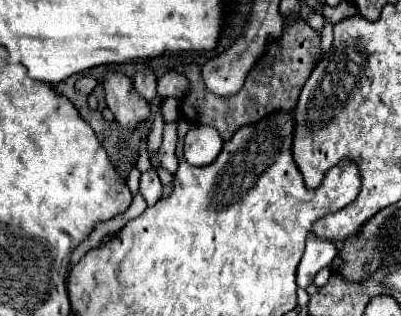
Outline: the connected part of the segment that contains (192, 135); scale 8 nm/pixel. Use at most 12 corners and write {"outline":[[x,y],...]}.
{"outline":[[193,127],[185,137],[185,159],[211,165],[223,139],[211,127]]}

